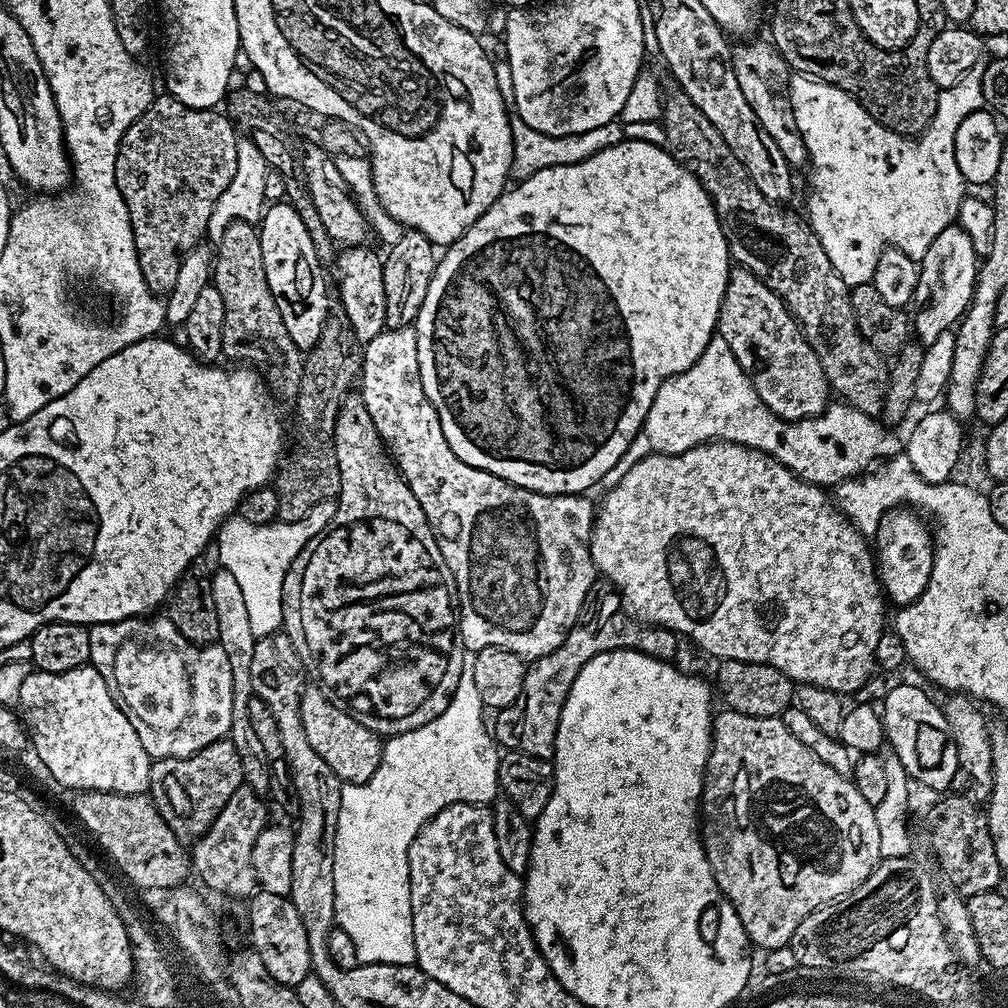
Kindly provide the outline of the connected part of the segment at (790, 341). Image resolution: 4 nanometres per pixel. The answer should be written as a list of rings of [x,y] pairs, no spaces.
[[[736,266],[729,271],[718,334],[734,350],[734,358],[738,358],[738,366],[750,378],[758,398],[783,420],[814,418],[828,407],[830,389],[818,354],[810,350],[810,342],[806,342],[783,298],[750,270]]]

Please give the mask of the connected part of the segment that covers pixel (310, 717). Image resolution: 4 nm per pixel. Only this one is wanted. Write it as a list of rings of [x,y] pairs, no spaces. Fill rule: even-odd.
[[[305,687],[300,695],[300,713],[302,714],[302,728],[306,730],[306,738],[314,752],[330,770],[344,784],[361,784],[366,782],[378,770],[380,759],[384,753],[382,738],[374,730],[362,726],[345,708],[340,708],[328,698],[323,687]]]

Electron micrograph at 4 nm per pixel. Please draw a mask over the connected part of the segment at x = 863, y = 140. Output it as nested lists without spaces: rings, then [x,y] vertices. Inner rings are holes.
[[[978,63],[970,70],[966,70],[966,74],[962,74],[962,78],[958,82],[954,82],[954,86],[939,89],[940,97],[936,103],[934,118],[928,123],[928,127],[915,138],[902,136],[899,132],[879,124],[853,96],[846,94],[846,90],[838,90],[838,86],[827,84],[821,80],[814,80],[808,74],[796,74],[791,77],[788,86],[790,102],[794,110],[798,130],[802,130],[802,138],[806,142],[808,164],[810,169],[812,168],[812,193],[808,196],[806,219],[812,225],[814,234],[822,242],[822,250],[826,250],[826,258],[830,258],[834,270],[838,270],[842,282],[846,282],[850,286],[869,283],[876,269],[878,258],[884,253],[885,248],[889,246],[902,250],[902,254],[906,254],[912,260],[917,262],[923,260],[926,250],[930,250],[930,242],[934,242],[934,238],[938,238],[938,234],[942,234],[942,230],[950,227],[959,217],[960,203],[964,201],[966,195],[966,183],[955,158],[955,134],[958,131],[958,126],[962,125],[962,120],[967,115],[974,114],[975,111],[985,107],[985,102],[982,98],[982,82],[980,81],[983,70],[984,64]]]

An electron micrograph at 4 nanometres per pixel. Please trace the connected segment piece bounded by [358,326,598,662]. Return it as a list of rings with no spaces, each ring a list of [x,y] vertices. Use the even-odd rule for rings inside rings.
[[[415,327],[388,328],[379,332],[373,340],[367,341],[363,345],[363,349],[364,361],[358,381],[358,394],[364,399],[366,410],[370,410],[370,418],[374,418],[374,426],[378,430],[381,440],[384,441],[396,467],[400,469],[400,475],[404,477],[410,490],[414,490],[414,498],[418,498],[418,502],[430,522],[432,533],[436,535],[438,550],[442,550],[442,558],[446,558],[446,566],[450,566],[450,570],[454,574],[456,599],[458,601],[459,640],[464,643],[465,649],[472,654],[478,653],[484,648],[501,648],[518,654],[526,662],[531,662],[540,656],[558,650],[558,646],[562,646],[566,634],[574,626],[590,586],[598,578],[596,564],[592,560],[592,526],[596,518],[594,504],[591,504],[587,500],[589,497],[584,494],[547,496],[541,492],[531,492],[525,488],[514,486],[486,470],[478,470],[474,466],[462,462],[462,458],[458,458],[458,454],[454,454],[454,450],[450,450],[450,442],[446,442],[446,438],[442,434],[442,422],[438,418],[430,398],[426,398],[426,390],[422,390],[422,378],[418,366],[418,338]]]

